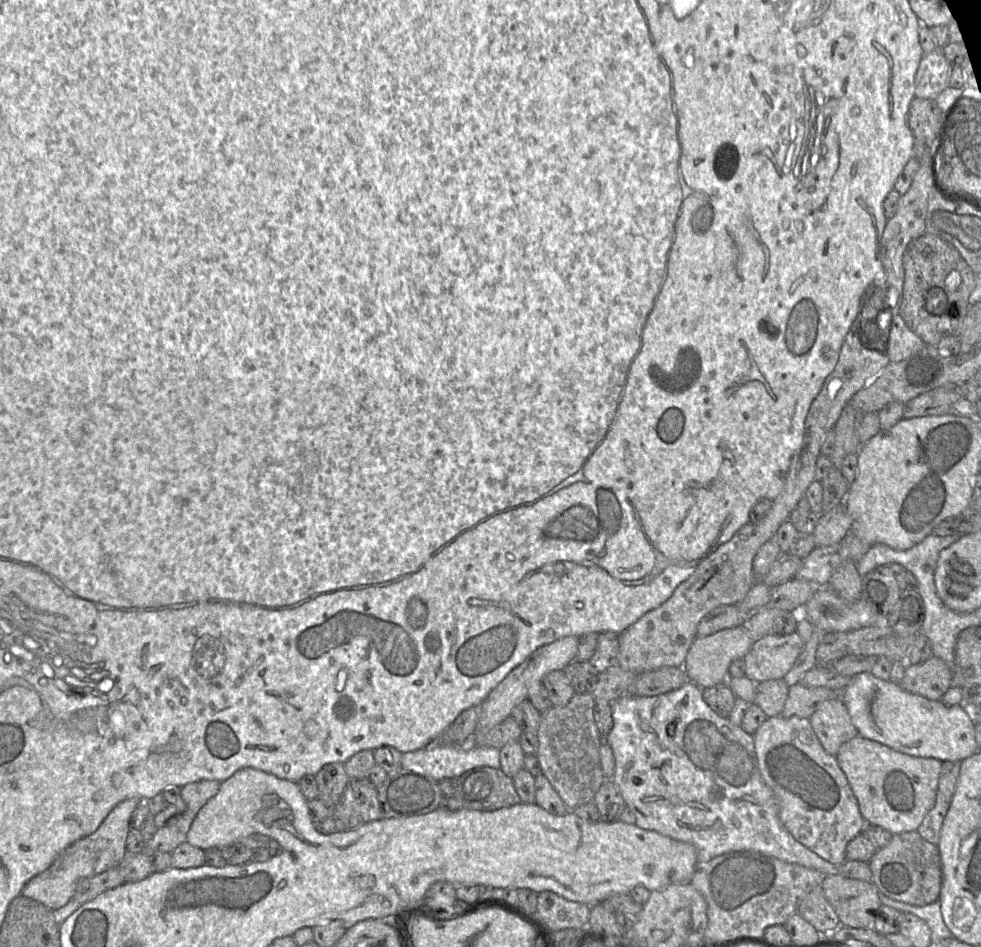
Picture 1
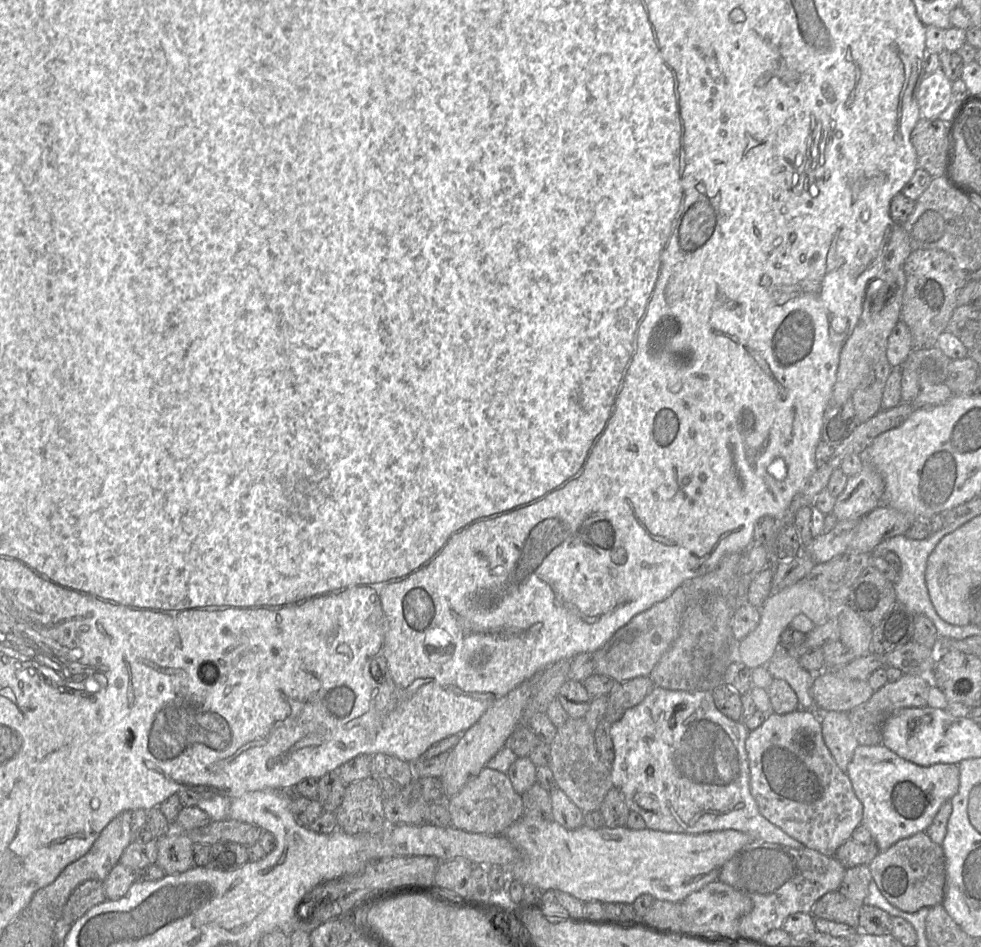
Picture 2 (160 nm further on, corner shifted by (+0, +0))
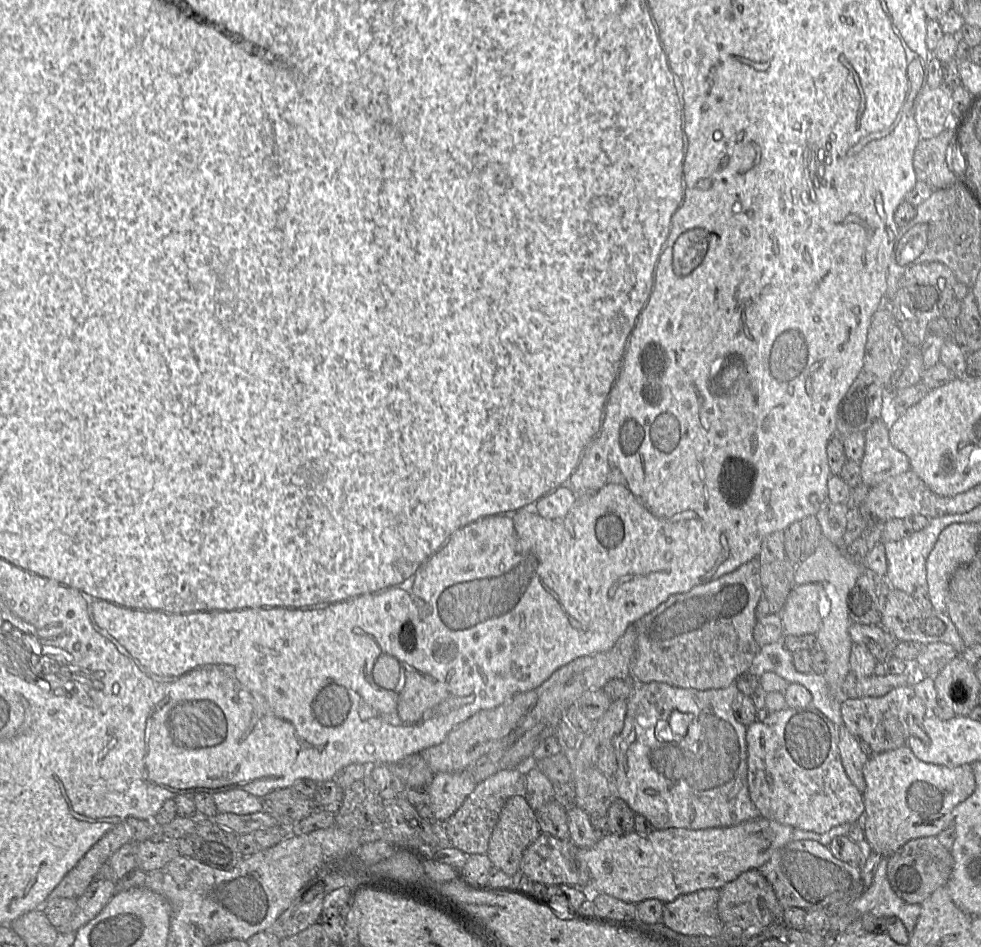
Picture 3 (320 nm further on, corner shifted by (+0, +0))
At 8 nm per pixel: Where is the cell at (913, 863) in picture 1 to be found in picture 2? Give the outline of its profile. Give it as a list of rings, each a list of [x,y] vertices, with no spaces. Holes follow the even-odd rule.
[[[918,832],[910,837],[901,839],[885,851],[878,854],[869,863],[873,880],[881,894],[889,903],[898,909],[913,913],[923,907],[933,907],[942,904],[946,887],[946,860],[941,845],[934,843],[926,832]]]

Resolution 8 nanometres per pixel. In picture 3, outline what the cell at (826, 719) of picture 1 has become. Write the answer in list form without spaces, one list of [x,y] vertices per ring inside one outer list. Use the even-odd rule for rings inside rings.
[[[843,726],[839,728],[838,749],[848,778],[863,793],[866,788],[863,767],[870,756],[858,740]]]

